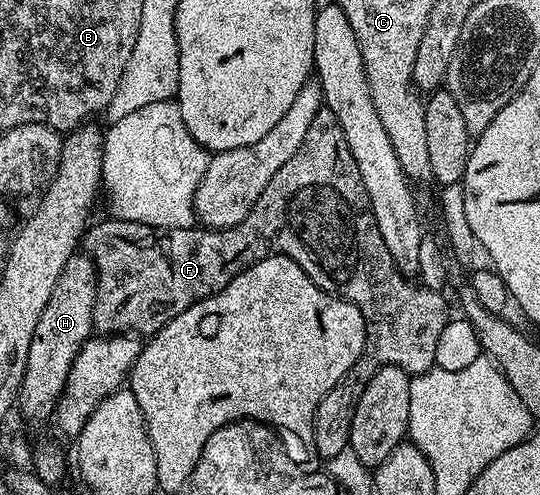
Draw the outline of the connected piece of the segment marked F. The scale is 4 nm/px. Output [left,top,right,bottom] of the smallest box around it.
[81,106,449,461]

